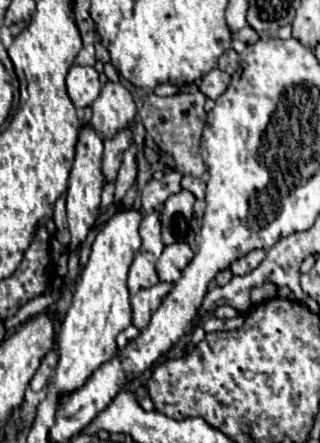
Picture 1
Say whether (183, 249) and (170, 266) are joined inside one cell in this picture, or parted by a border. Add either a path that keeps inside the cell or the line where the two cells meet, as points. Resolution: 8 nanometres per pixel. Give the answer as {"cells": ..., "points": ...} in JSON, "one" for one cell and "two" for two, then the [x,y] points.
{"cells":"one","points":[[175,254],[164,259]]}

